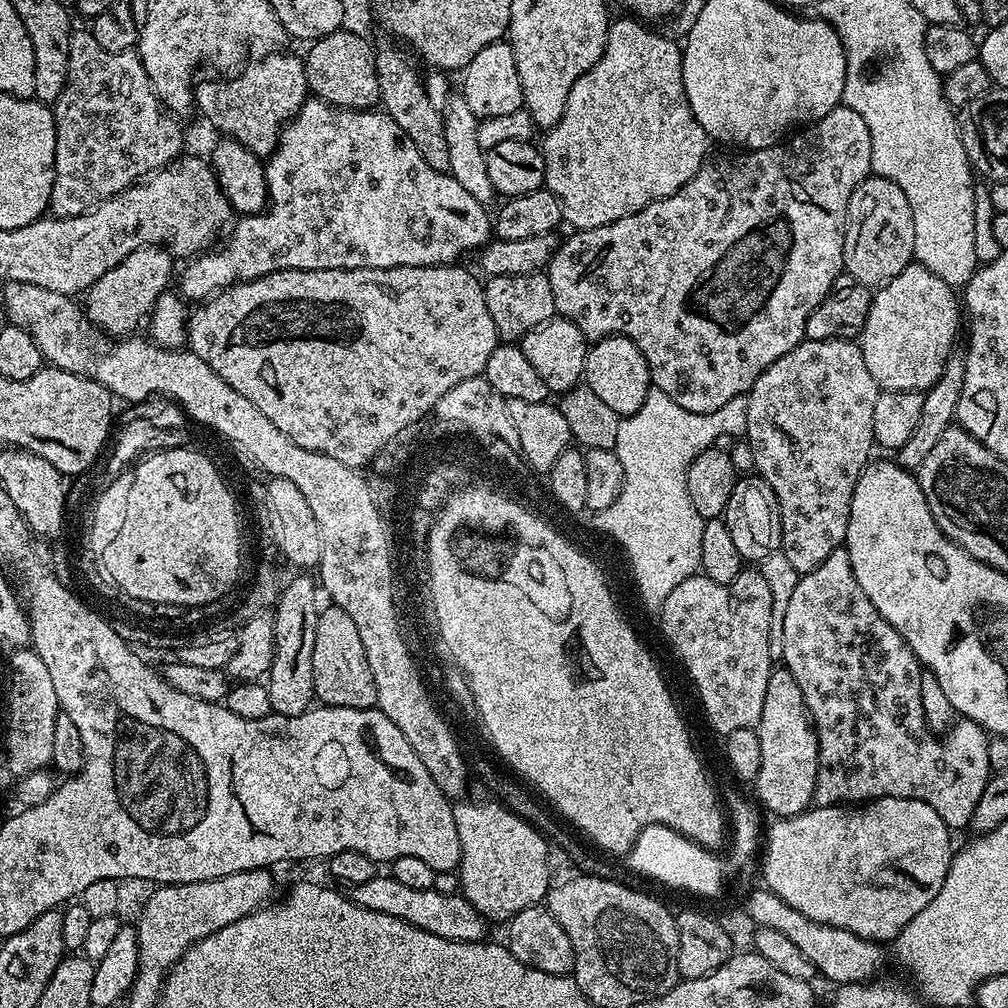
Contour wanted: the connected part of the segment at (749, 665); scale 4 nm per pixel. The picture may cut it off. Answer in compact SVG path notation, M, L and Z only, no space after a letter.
M742 570L738 574L738 578L734 578L732 584L719 584L710 578L706 578L703 574L697 574L686 578L686 582L674 586L674 590L670 590L670 598L666 598L666 602L658 610L660 616L660 628L664 631L664 636L668 639L670 647L676 651L678 659L684 663L684 668L688 671L690 679L696 683L696 692L700 695L700 704L704 707L704 712L708 715L708 724L714 731L719 734L727 734L734 730L742 730L743 728L755 728L762 718L762 698L766 698L766 682L770 678L774 667L772 661L772 636L774 640L774 632L772 628L772 588L768 585L768 580L760 572L748 572Z

